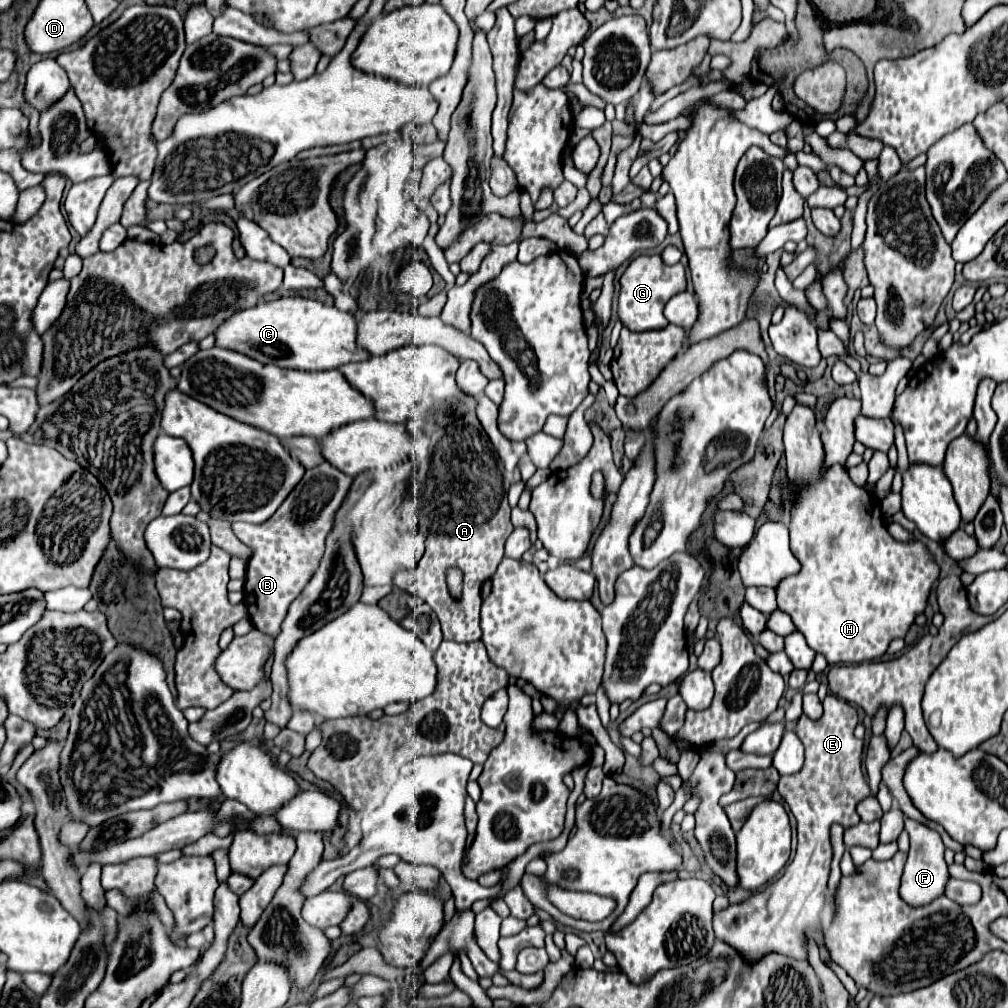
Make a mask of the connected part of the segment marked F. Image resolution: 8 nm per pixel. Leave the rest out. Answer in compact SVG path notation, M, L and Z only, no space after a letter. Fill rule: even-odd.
M904 819L904 831L910 835L910 851L900 883L900 897L912 907L922 907L944 895L946 883L950 879L948 865L944 861L944 843L938 833L912 819Z

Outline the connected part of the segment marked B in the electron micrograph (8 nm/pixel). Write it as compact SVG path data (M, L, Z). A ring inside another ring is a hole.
M316 465L314 469L304 473L302 481L292 489L292 493L268 521L260 525L232 523L234 535L252 549L246 571L244 603L250 621L258 631L270 637L276 637L280 633L280 625L286 617L288 605L298 597L298 593L318 569L326 535L332 529L334 513L342 505L350 483L352 479L332 465Z

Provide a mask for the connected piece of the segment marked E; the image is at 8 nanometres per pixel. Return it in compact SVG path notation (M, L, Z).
M832 693L826 695L822 705L824 713L820 719L802 715L796 723L796 735L806 747L802 769L794 775L780 777L778 782L778 793L790 805L790 811L798 821L798 849L794 861L772 885L754 893L744 903L728 905L714 913L716 939L736 947L746 961L756 961L770 951L806 959L802 937L810 927L820 931L820 911L824 907L824 891L832 861L830 825L840 823L852 827L860 823L856 805L870 795L870 787L862 773L864 743L852 733L858 723L856 709L842 699L836 699Z

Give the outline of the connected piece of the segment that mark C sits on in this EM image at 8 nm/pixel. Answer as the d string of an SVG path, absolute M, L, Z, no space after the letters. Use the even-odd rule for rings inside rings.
M282 297L238 311L218 325L214 337L216 347L232 349L260 363L272 363L284 369L326 371L370 357L356 345L356 319L352 315L304 297Z

